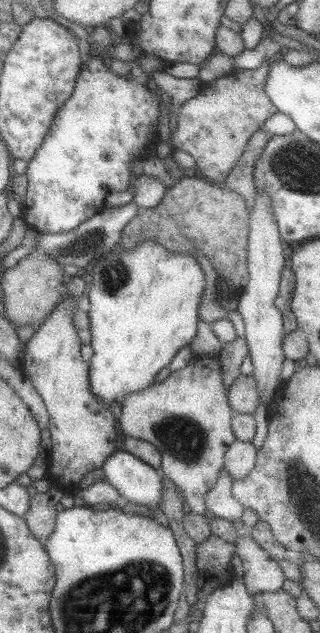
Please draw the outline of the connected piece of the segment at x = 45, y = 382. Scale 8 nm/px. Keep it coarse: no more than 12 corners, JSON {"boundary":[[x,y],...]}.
{"boundary":[[69,295],[37,327],[23,371],[50,417],[53,486],[79,484],[117,447],[91,392]]}

